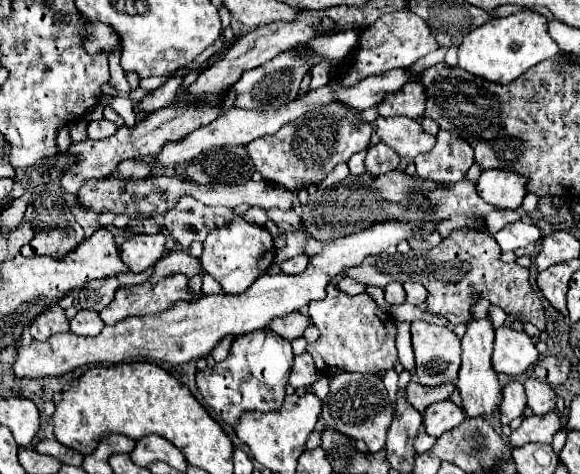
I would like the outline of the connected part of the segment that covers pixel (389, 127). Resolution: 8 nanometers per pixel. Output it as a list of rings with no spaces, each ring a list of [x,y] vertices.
[[[378,118],[376,120],[378,138],[396,150],[402,158],[416,158],[418,154],[430,152],[436,144],[436,138],[424,132],[420,122],[412,118]]]

